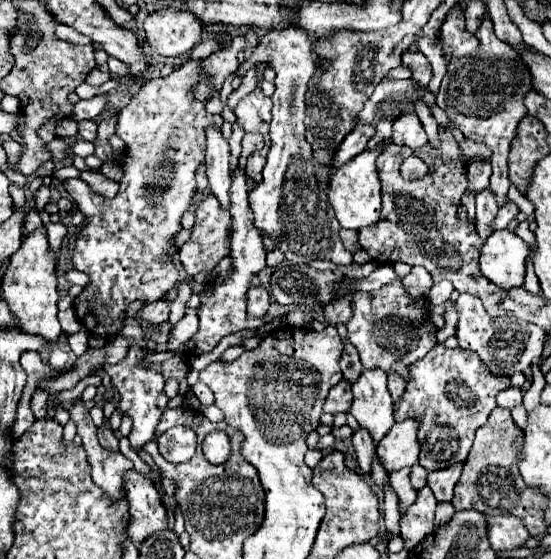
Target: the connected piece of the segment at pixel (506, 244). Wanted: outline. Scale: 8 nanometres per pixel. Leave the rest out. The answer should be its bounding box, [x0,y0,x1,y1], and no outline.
[481,230,527,290]

